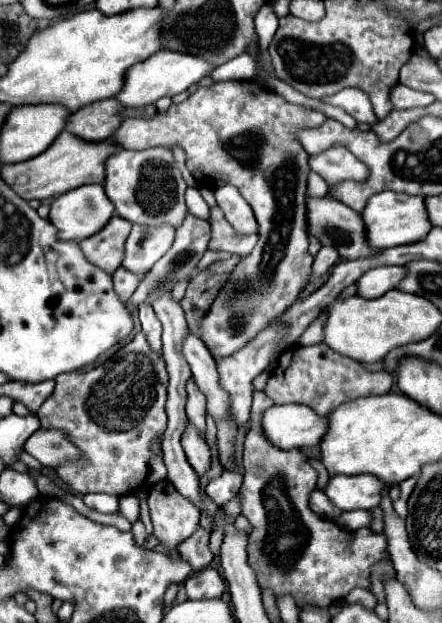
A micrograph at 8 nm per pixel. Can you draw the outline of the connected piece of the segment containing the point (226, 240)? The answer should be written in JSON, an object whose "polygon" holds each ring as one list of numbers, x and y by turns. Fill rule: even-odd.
{"polygon":[[214,207,210,211,210,225,212,225,212,239,208,249,212,251,228,251,232,255,238,257,246,257,248,253,252,253,258,235,240,235,232,229,232,225,228,225,228,221,224,219,224,213,220,207]]}

